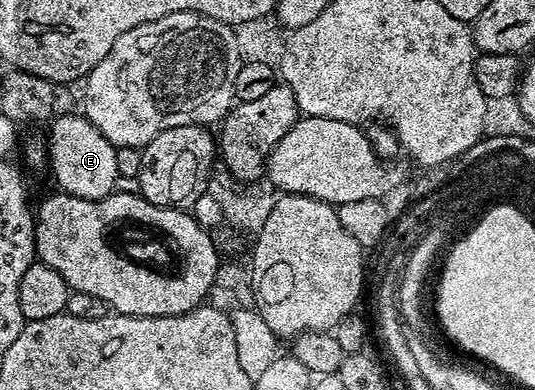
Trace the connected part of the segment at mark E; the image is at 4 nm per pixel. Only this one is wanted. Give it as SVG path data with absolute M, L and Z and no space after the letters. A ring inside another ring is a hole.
M83 114L58 116L51 121L46 143L46 158L52 162L55 187L68 196L101 200L116 191L118 172L116 148Z

